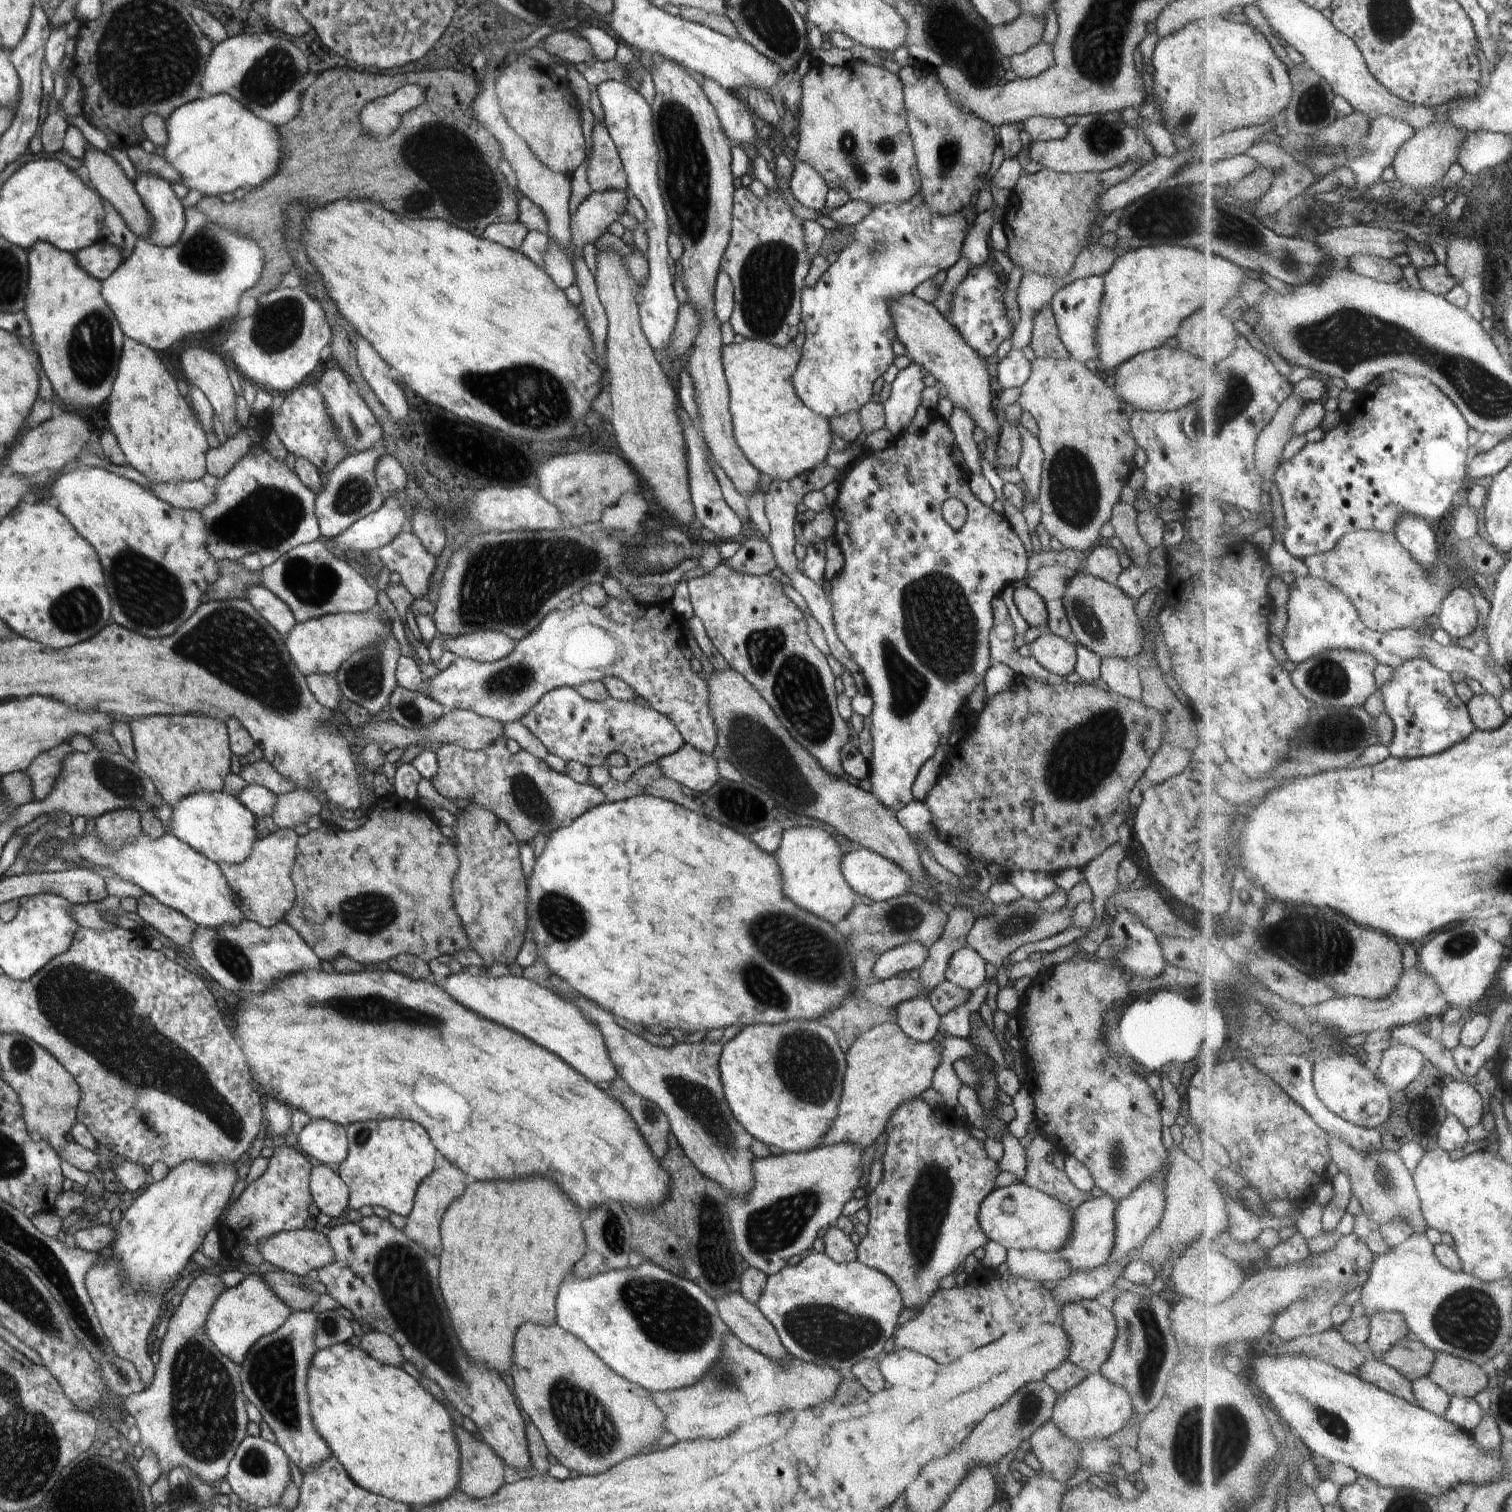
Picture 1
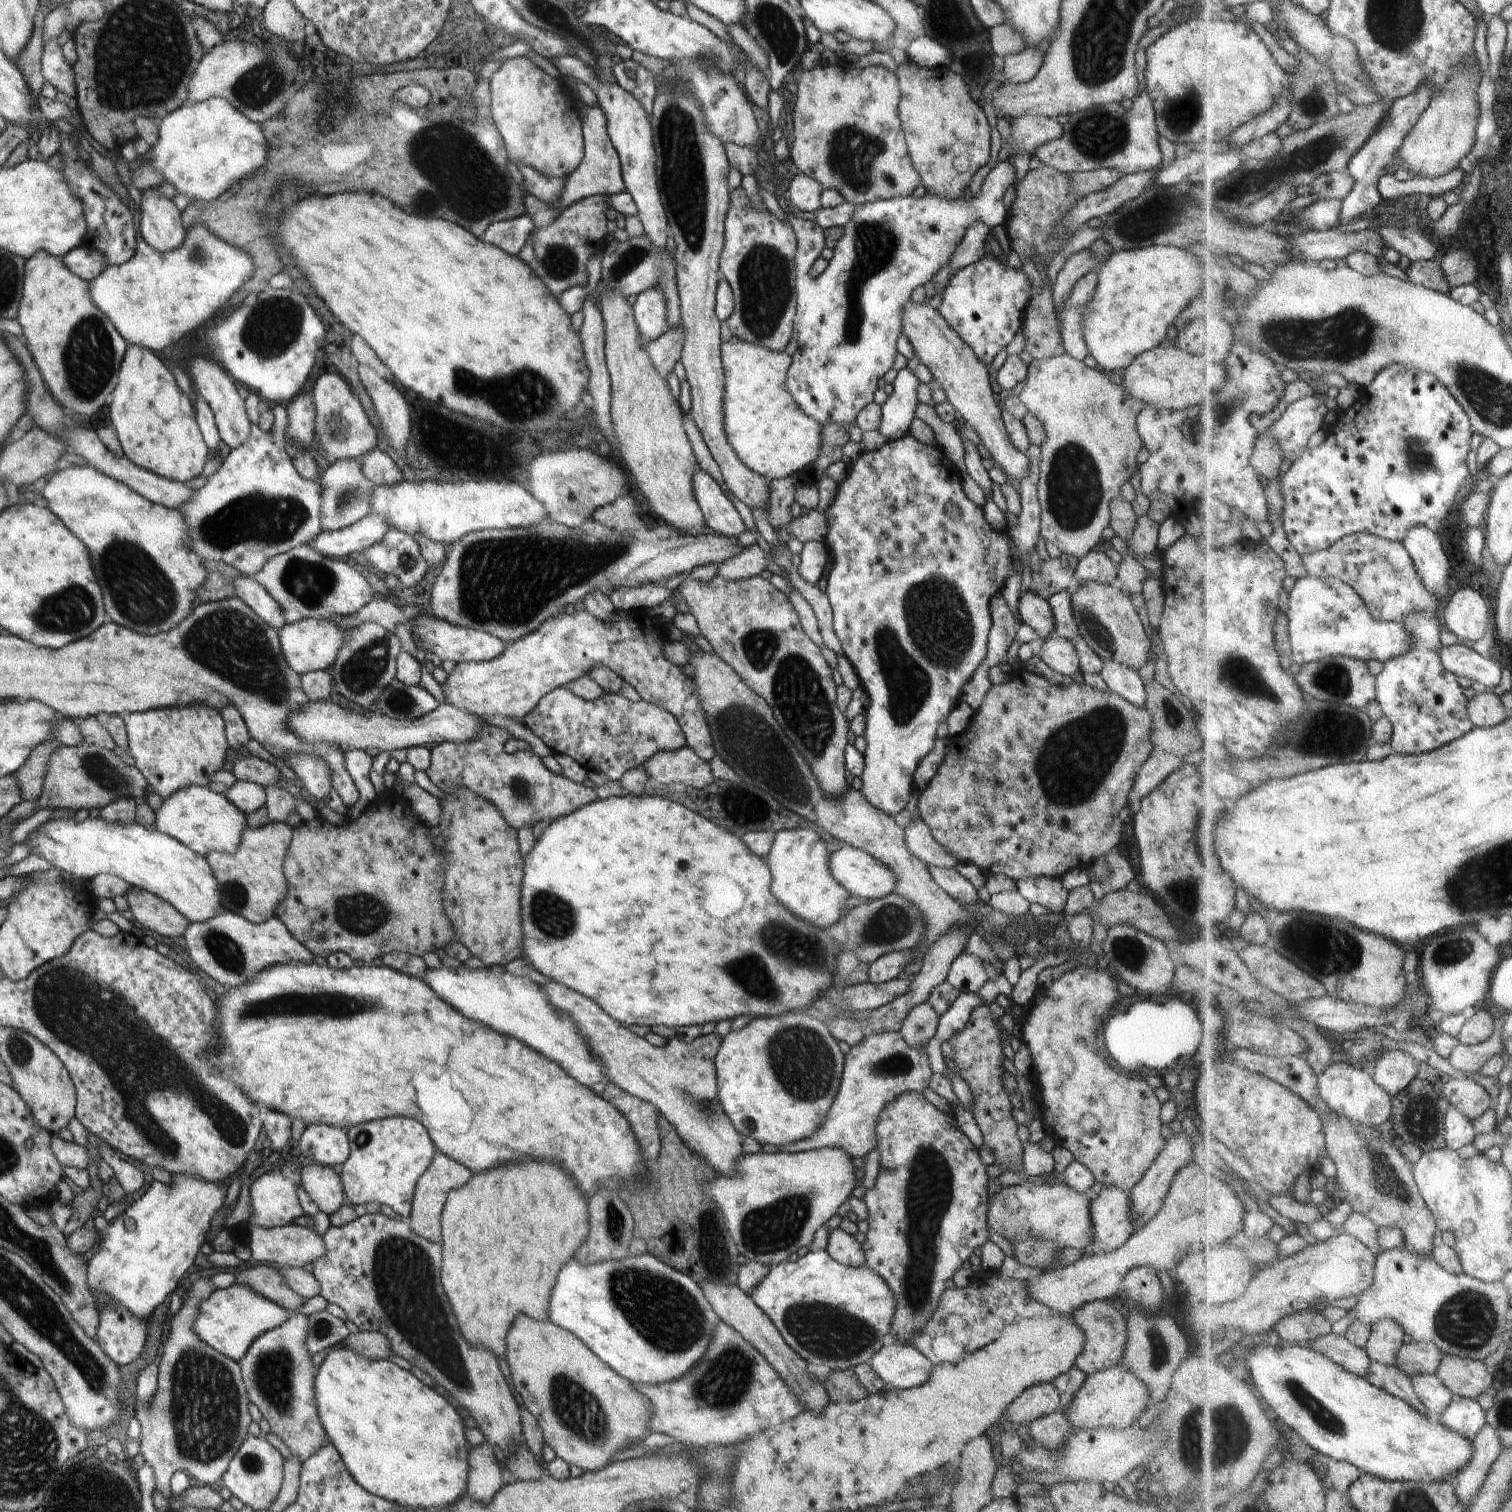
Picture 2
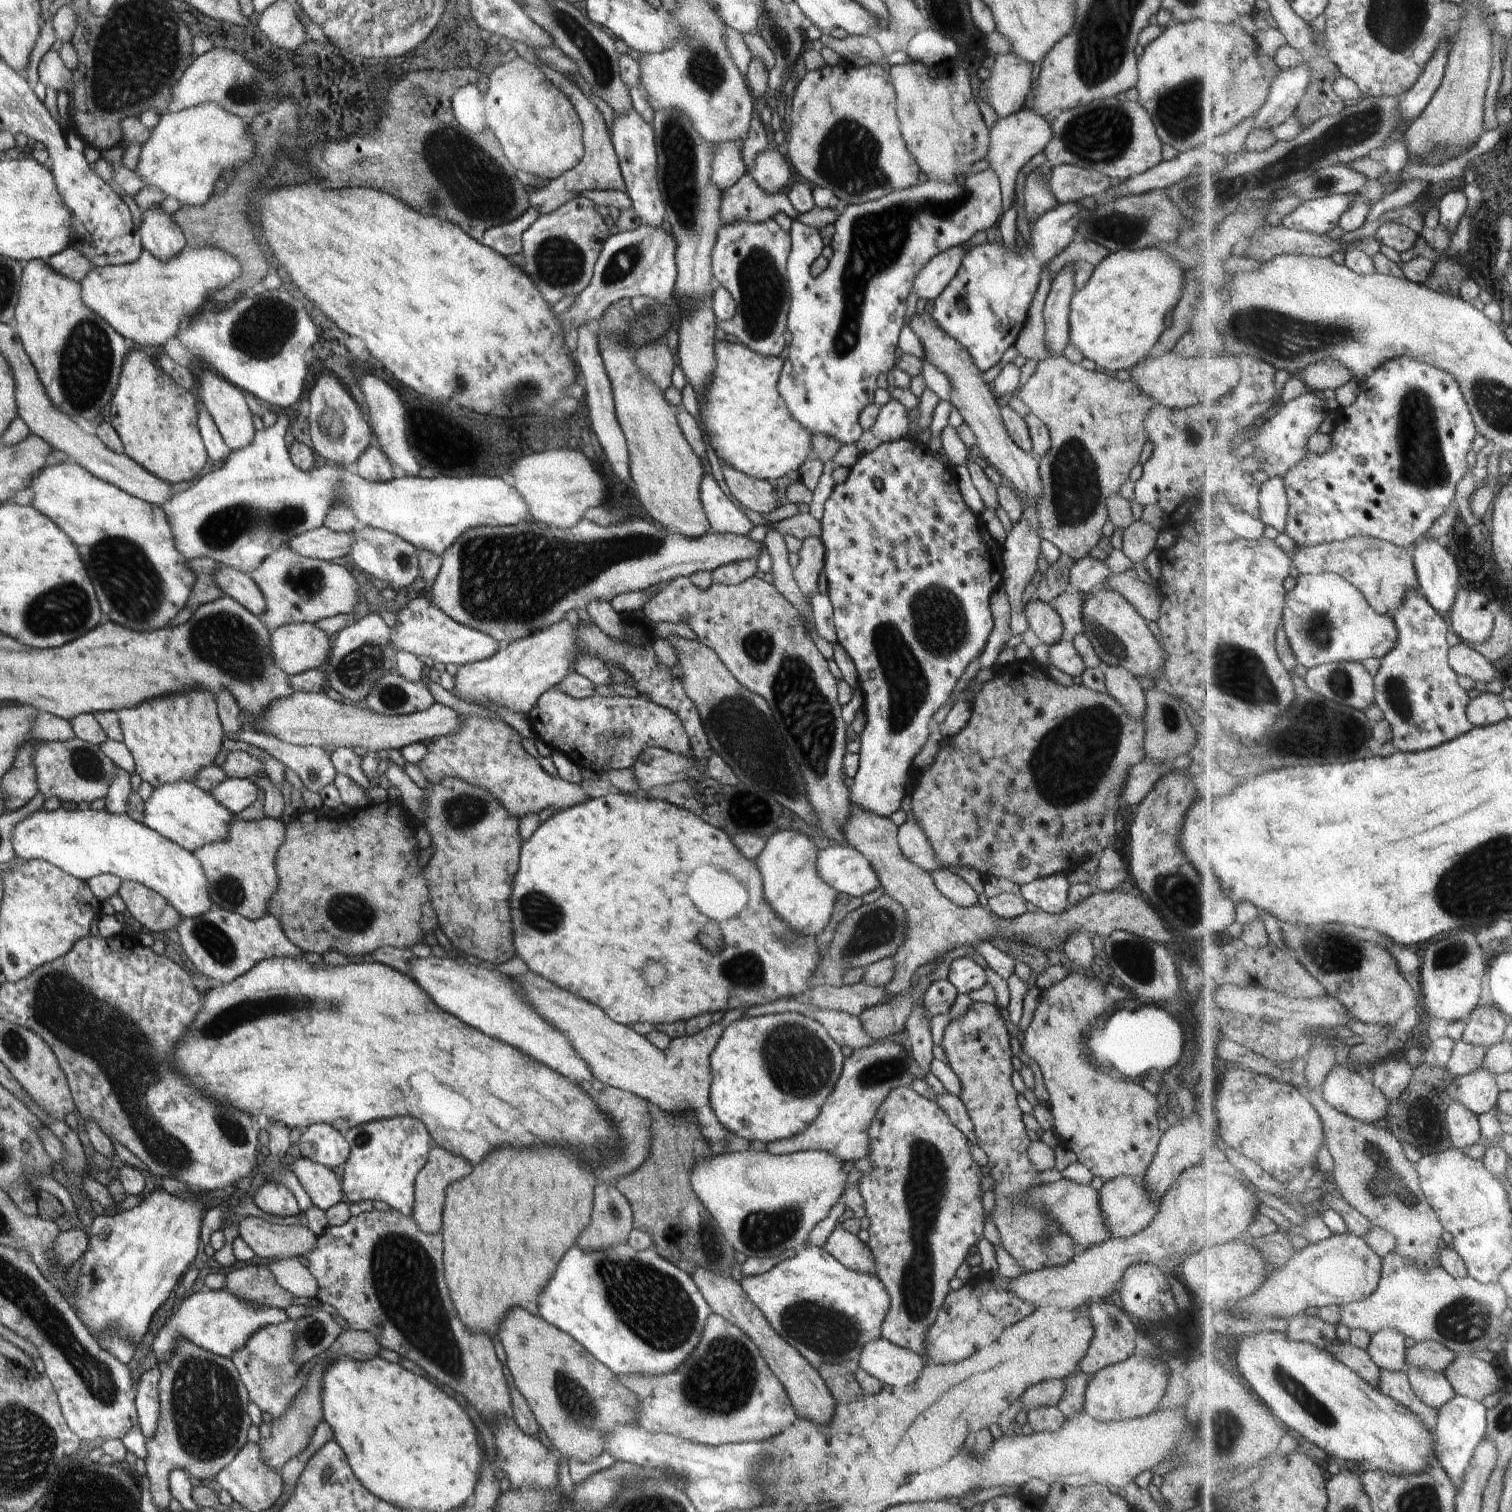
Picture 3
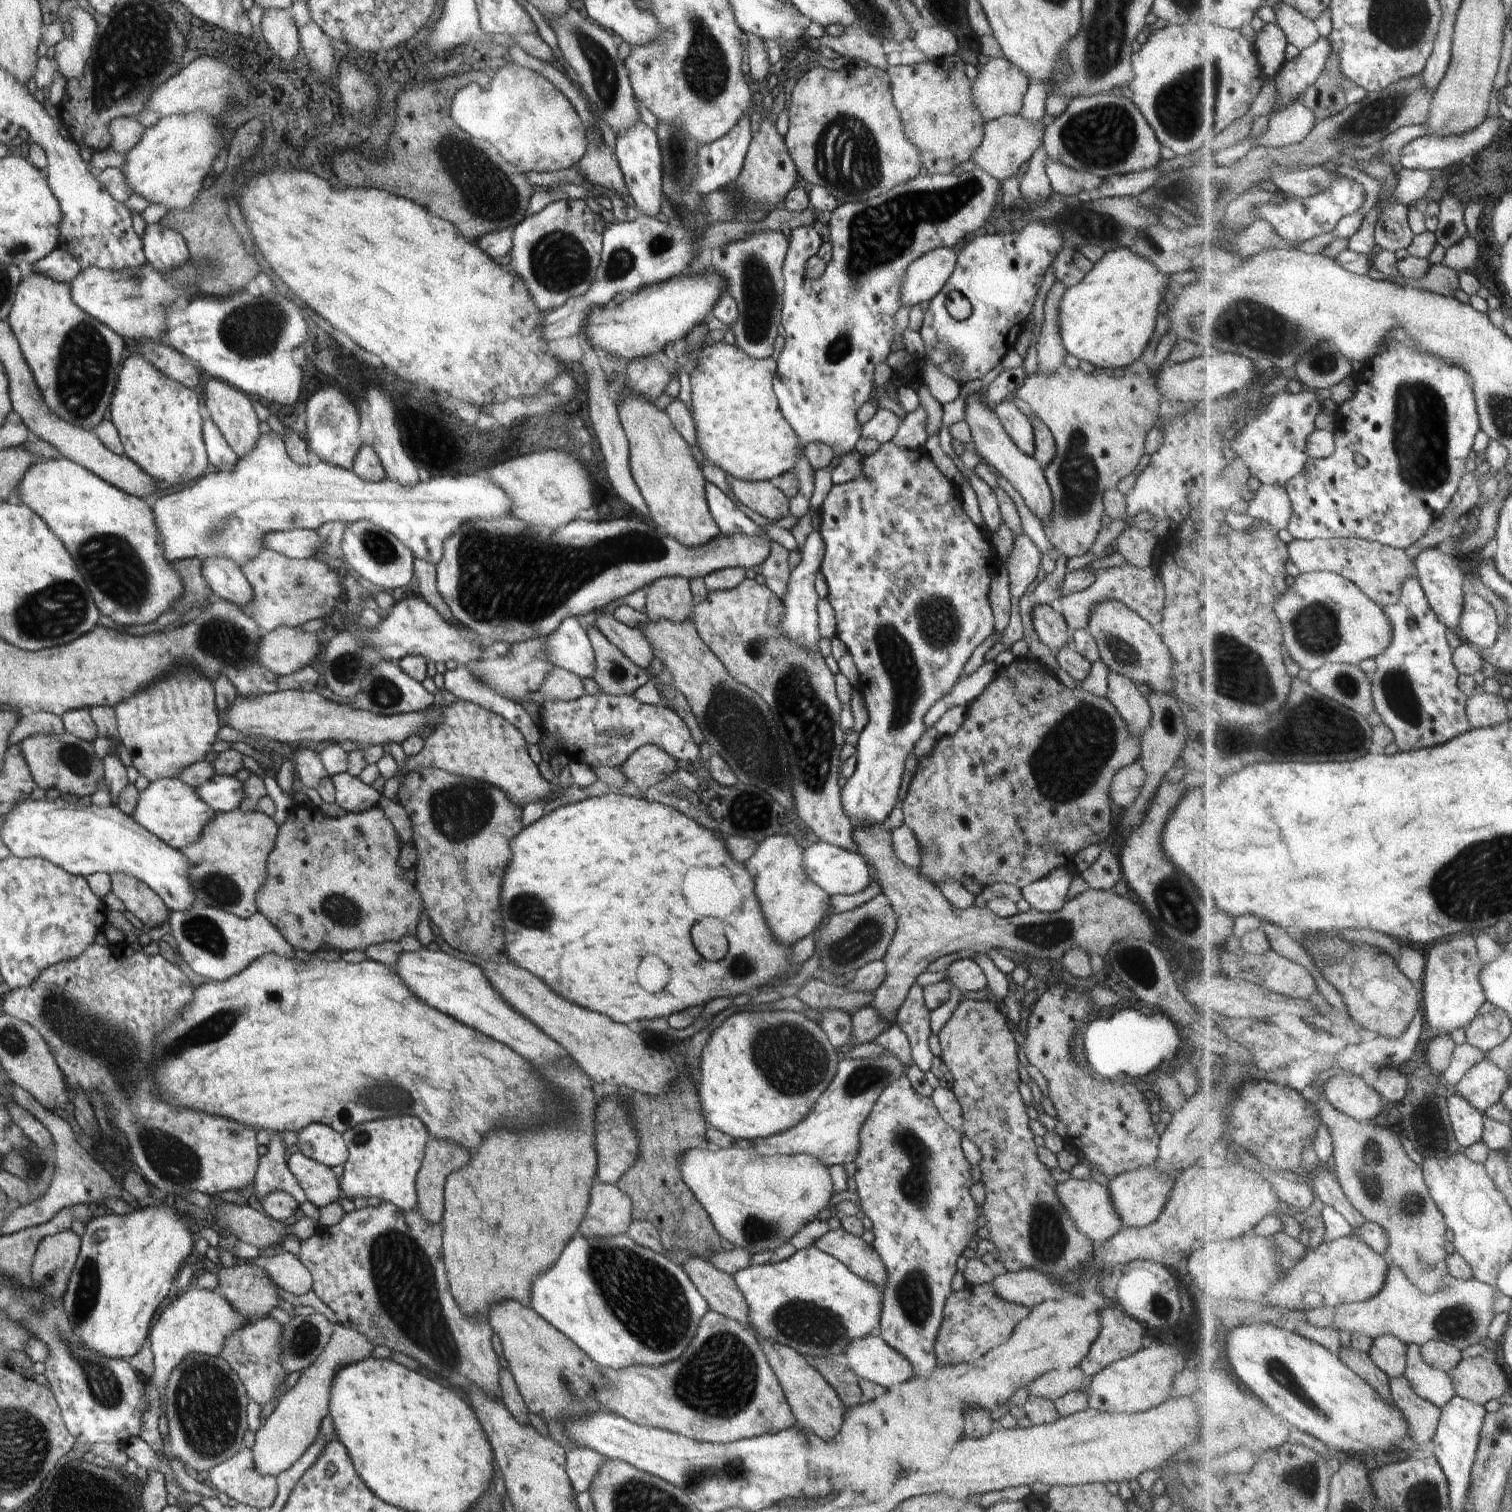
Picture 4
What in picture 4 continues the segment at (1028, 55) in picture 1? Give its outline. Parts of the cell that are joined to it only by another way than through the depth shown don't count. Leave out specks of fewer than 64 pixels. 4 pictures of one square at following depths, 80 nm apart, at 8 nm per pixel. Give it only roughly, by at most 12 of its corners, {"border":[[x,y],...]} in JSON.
{"border":[[994,57],[971,83],[984,121],[1020,114],[1028,78]]}

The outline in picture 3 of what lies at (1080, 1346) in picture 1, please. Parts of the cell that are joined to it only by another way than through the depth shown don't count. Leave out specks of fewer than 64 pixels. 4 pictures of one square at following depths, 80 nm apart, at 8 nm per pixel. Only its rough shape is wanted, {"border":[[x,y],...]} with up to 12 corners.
{"border":[[1114,1304],[1083,1314],[1093,1337],[1078,1369],[1087,1377],[1134,1355],[1136,1326]]}

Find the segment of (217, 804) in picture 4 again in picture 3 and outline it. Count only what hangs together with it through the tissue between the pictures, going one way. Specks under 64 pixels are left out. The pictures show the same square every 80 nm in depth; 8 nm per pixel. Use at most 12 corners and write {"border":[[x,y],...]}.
{"border":[[228,778],[210,792],[236,816],[259,796],[249,779]]}

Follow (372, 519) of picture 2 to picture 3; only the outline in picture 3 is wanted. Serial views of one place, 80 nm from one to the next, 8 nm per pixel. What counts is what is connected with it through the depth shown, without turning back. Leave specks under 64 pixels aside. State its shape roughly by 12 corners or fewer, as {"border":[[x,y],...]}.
{"border":[[322,526],[295,536],[297,556],[334,561],[349,554],[354,530]]}

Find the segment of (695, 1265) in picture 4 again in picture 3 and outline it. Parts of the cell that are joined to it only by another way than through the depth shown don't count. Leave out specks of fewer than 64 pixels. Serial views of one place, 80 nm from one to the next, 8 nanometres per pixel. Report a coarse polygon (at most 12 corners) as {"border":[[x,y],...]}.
{"border":[[690,1275],[713,1313],[759,1348],[798,1418],[827,1425],[819,1372],[768,1324],[732,1277]]}

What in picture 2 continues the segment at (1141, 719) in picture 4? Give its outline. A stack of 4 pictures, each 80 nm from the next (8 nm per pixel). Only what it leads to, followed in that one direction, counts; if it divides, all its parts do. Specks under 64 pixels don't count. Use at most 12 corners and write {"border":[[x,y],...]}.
{"border":[[1108,659],[1100,674],[1112,692],[1145,708],[1137,670]]}

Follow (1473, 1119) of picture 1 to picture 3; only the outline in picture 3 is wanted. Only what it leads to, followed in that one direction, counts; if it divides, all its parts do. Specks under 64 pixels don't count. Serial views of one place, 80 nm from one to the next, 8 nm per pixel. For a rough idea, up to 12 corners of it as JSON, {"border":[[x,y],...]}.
{"border":[[1484,1067],[1446,1090],[1478,1116],[1498,1106],[1496,1075]]}

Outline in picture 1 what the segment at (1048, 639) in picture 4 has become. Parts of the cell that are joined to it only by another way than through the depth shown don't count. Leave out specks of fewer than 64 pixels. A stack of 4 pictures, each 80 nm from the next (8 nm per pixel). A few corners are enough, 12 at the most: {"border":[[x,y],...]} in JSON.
{"border":[[1020,586],[1013,601],[1029,626],[1046,631],[1044,599]]}

